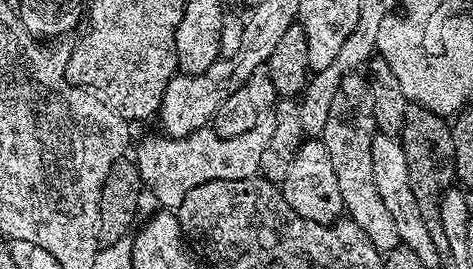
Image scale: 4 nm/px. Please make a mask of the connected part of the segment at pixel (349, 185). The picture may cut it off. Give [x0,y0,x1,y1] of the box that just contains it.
[320,72,402,252]

